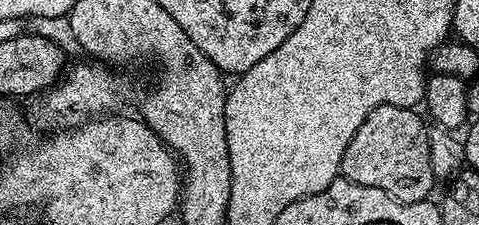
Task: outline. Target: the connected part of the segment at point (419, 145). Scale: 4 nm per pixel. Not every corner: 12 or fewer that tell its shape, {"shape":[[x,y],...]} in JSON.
{"shape":[[416,108],[363,119],[340,176],[403,203],[430,196],[429,129]]}

